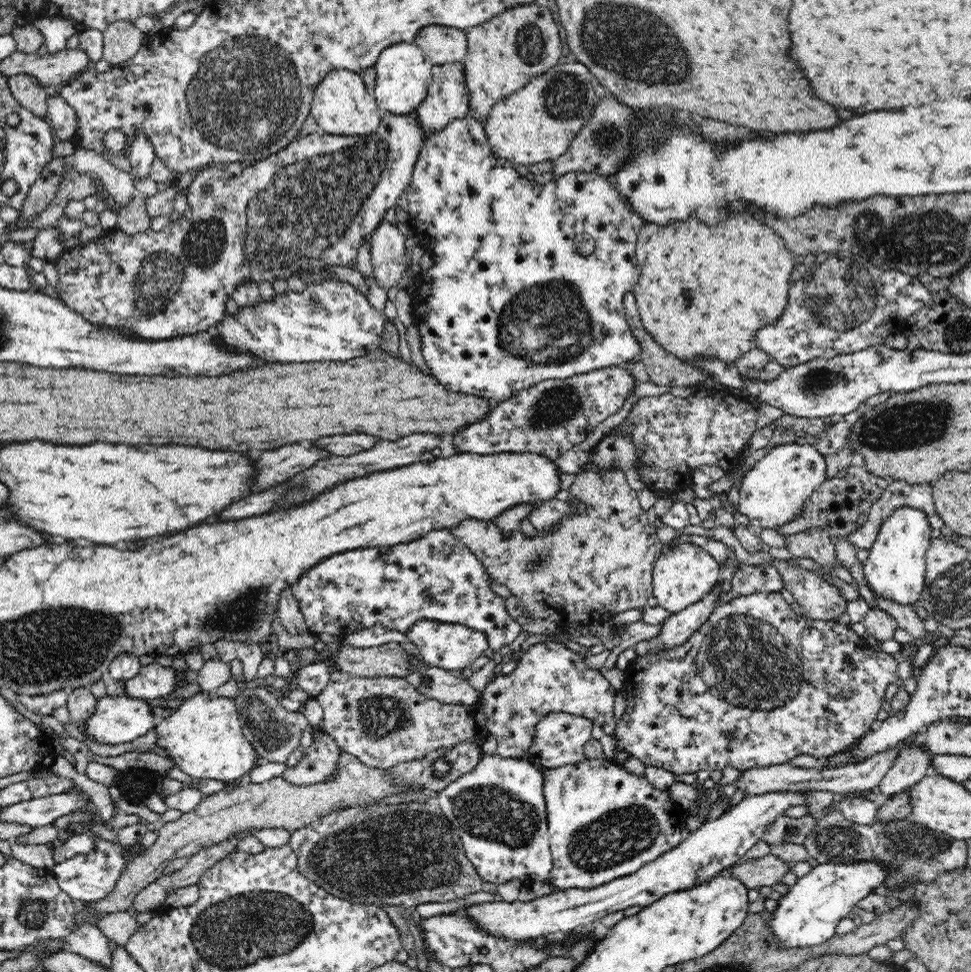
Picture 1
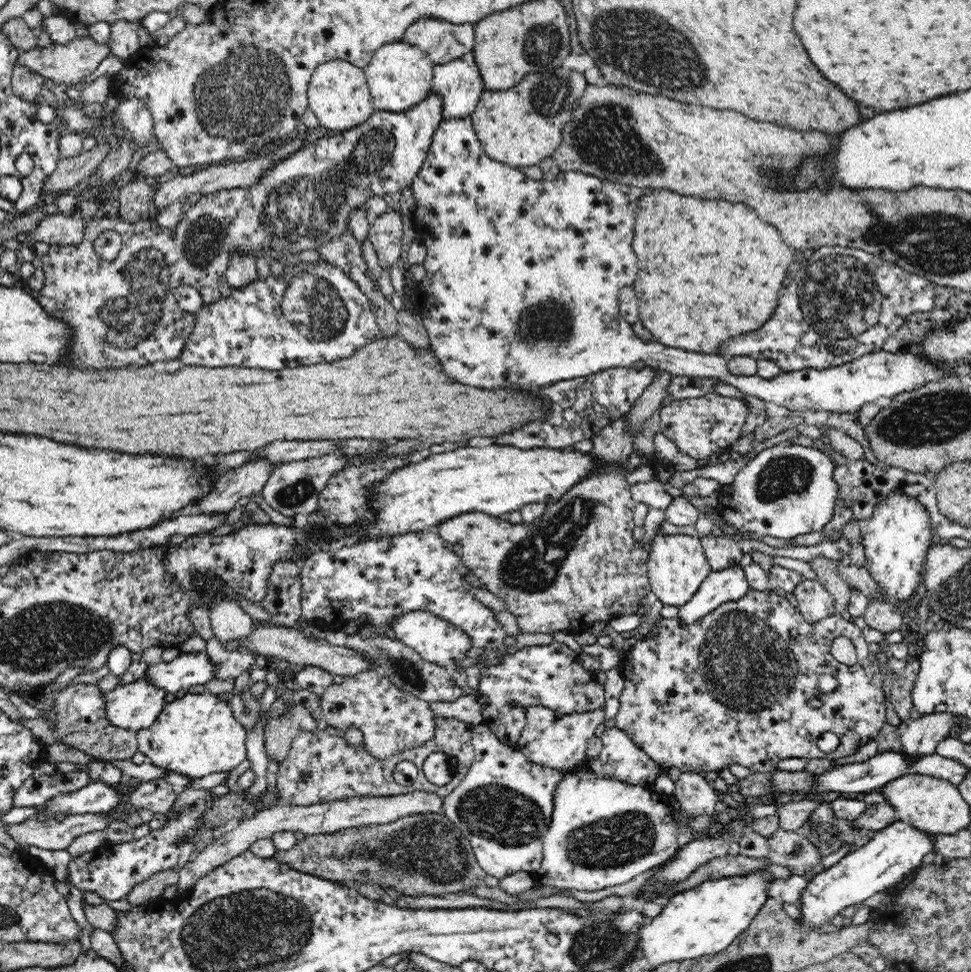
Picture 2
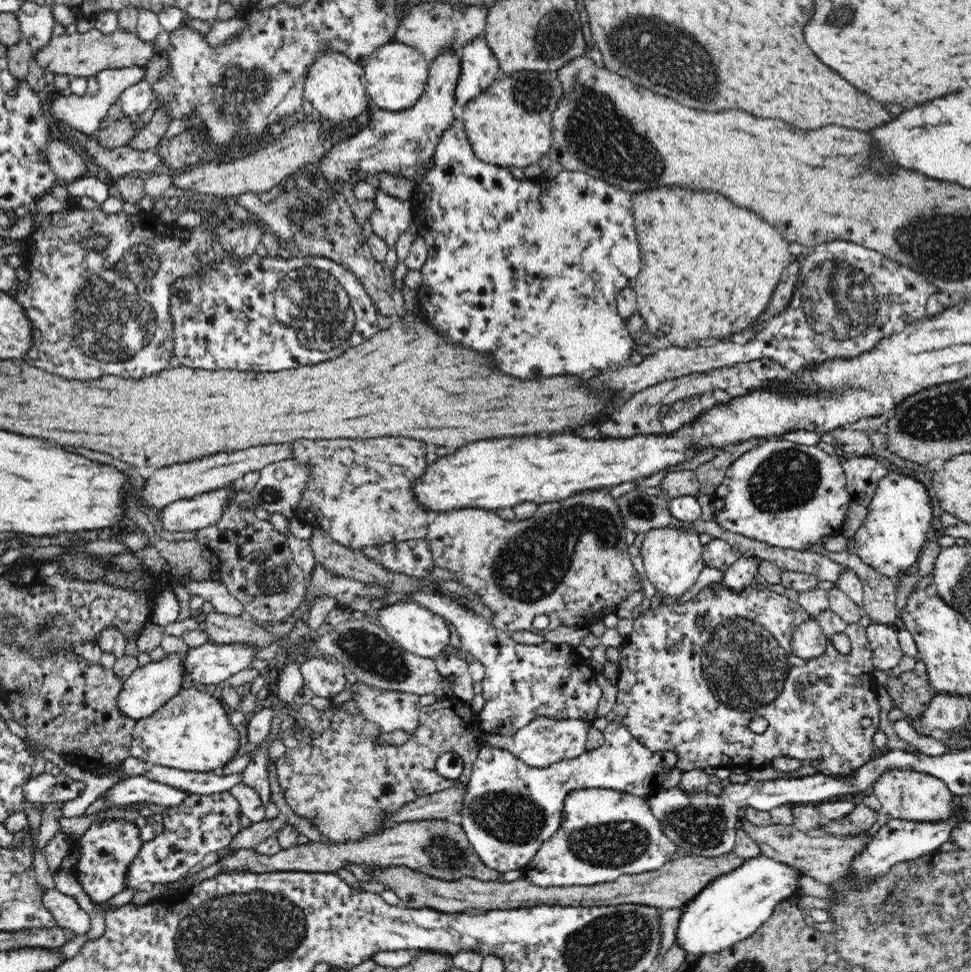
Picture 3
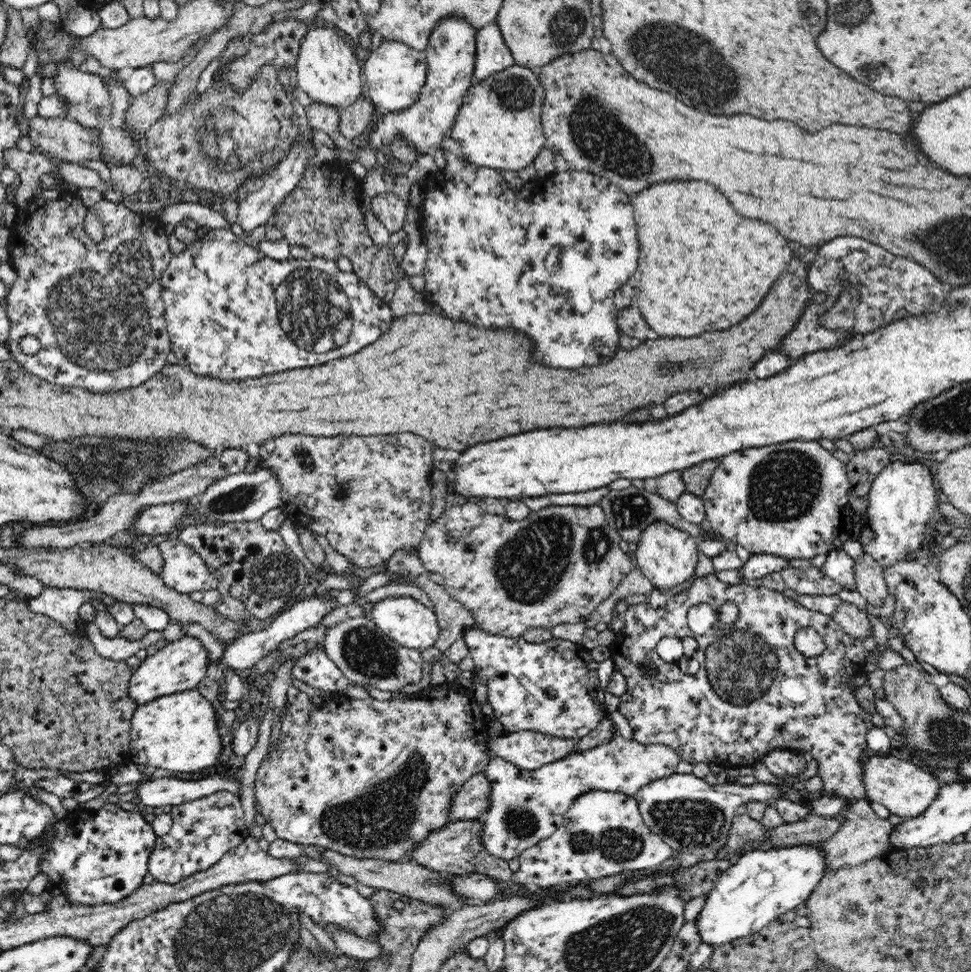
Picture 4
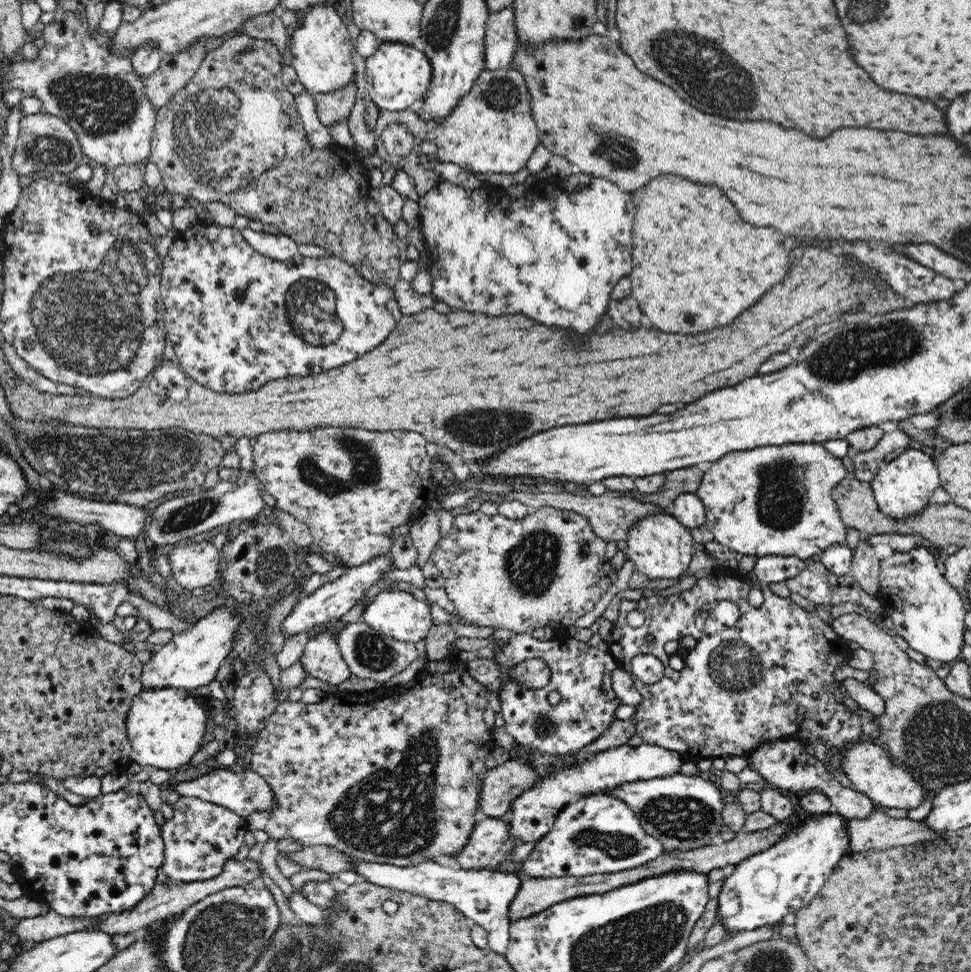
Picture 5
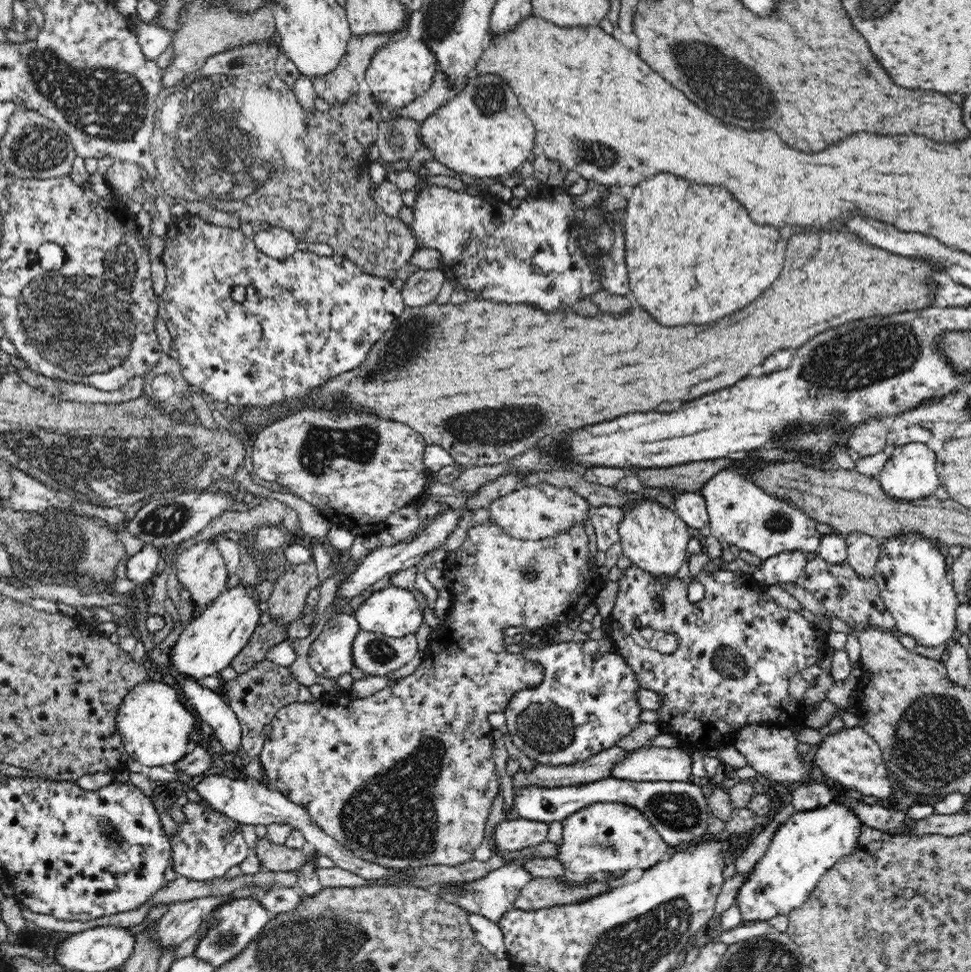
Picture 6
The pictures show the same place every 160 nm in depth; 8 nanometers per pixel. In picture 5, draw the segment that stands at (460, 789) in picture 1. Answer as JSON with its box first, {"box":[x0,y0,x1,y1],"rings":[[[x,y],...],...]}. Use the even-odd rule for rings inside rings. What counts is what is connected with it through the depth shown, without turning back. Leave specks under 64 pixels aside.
{"box":[506,743,684,846],"rings":[[[641,743],[637,746],[622,745],[595,753],[574,764],[552,767],[550,772],[540,774],[534,786],[522,790],[510,804],[512,818],[506,822],[510,826],[510,839],[514,846],[522,843],[538,842],[552,830],[557,814],[578,798],[592,793],[613,791],[621,784],[652,778],[664,778],[680,773],[684,763],[683,755],[661,746]]]}

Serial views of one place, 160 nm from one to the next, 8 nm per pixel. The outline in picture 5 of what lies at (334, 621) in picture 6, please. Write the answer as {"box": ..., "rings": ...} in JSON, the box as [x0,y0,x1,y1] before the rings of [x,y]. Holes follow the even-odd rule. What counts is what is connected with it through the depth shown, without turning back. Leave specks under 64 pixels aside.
{"box":[299,627,350,686],"rings":[[[338,627],[334,630],[326,628],[308,641],[304,647],[302,658],[299,660],[307,677],[333,686],[350,678],[350,669],[336,645],[338,631]]]}

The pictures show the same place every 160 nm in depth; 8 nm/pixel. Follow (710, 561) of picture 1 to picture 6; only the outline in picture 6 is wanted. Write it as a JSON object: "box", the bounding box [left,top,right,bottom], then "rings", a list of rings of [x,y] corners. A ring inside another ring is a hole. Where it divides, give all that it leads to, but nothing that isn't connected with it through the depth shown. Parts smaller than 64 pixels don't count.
{"box":[619,500,693,578],"rings":[[[646,500],[638,506],[628,508],[619,526],[623,555],[632,561],[632,565],[658,578],[676,576],[685,564],[688,543],[693,533],[676,513],[654,500]]]}

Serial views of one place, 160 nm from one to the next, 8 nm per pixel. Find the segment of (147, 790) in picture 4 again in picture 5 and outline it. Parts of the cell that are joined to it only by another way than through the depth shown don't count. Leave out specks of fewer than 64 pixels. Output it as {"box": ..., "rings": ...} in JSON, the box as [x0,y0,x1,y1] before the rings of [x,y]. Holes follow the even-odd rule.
{"box":[169,767,272,817],"rings":[[[248,767],[239,773],[229,769],[213,770],[195,779],[174,784],[169,791],[176,791],[180,797],[196,797],[214,804],[221,804],[244,817],[250,816],[254,810],[266,810],[272,806],[272,791],[268,783]]]}

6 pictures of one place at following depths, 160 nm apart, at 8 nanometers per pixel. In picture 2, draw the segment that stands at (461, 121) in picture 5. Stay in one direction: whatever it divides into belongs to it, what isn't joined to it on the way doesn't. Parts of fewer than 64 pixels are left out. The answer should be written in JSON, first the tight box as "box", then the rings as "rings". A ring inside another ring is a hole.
{"box":[471,70,588,167],"rings":[[[575,70],[568,74],[568,78],[556,76],[556,72],[545,71],[528,74],[522,82],[498,92],[484,92],[476,110],[471,114],[476,135],[481,142],[482,150],[486,156],[515,167],[529,167],[538,164],[540,160],[548,158],[562,142],[562,132],[573,119],[573,110],[580,105],[582,96],[588,88],[585,74]]]}

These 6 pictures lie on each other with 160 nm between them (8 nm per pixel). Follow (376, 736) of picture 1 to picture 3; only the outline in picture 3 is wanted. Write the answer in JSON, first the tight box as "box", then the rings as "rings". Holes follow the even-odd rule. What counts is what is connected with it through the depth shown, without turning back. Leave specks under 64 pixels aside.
{"box":[346,681,420,736],"rings":[[[362,681],[346,689],[352,692],[350,700],[356,702],[358,711],[378,727],[380,734],[402,730],[412,736],[417,731],[420,695],[386,691]]]}

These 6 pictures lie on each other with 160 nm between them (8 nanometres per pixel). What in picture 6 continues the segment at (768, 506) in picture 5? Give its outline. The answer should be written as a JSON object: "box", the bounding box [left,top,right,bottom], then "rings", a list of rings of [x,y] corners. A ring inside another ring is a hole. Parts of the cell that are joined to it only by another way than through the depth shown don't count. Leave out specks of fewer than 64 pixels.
{"box":[698,446,838,561],"rings":[[[776,446],[764,447],[764,449],[754,449],[741,455],[739,464],[728,466],[724,470],[718,471],[710,480],[706,480],[698,493],[704,497],[707,513],[709,516],[709,530],[721,544],[734,545],[740,551],[747,551],[757,556],[760,561],[767,560],[772,556],[788,553],[800,552],[807,556],[815,556],[821,538],[823,537],[816,529],[816,521],[810,518],[804,510],[800,510],[789,498],[778,498],[773,494],[768,494],[761,486],[753,481],[751,476],[755,473],[755,466],[760,463],[802,463],[806,466],[814,467],[822,471],[833,471],[838,468],[831,456],[815,456],[807,450],[790,450],[789,448],[777,448]]]}

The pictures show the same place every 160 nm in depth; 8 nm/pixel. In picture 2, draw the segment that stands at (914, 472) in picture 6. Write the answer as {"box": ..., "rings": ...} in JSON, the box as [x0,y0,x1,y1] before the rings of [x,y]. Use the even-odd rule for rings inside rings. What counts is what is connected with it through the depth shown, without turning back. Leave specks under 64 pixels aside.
{"box":[858,490,933,602],"rings":[[[894,490],[885,501],[879,502],[871,517],[858,521],[861,538],[864,545],[866,562],[864,568],[872,576],[872,579],[890,596],[900,601],[907,602],[915,594],[920,583],[921,573],[928,548],[932,545],[933,528],[929,519],[928,511],[920,501],[904,493]]]}

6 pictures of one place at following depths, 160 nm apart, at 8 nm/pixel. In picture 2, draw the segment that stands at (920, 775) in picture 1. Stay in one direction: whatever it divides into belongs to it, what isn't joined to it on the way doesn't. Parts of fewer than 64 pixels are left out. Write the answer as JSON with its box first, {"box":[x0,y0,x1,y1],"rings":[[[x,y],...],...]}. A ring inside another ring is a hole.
{"box":[897,713,955,759],"rings":[[[948,713],[927,714],[903,721],[897,726],[902,755],[912,759],[936,753],[936,747],[950,734],[955,716]]]}

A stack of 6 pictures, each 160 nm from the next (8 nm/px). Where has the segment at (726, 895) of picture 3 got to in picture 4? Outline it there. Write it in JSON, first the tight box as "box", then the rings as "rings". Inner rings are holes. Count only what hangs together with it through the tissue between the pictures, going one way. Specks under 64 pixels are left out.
{"box":[694,845,827,947],"rings":[[[814,845],[763,848],[740,854],[734,859],[730,868],[720,874],[714,888],[706,895],[704,906],[694,919],[696,931],[702,939],[702,943],[717,947],[756,934],[784,912],[788,912],[788,910],[796,908],[798,904],[804,903],[827,871],[822,858],[824,858],[822,851],[816,849]]]}

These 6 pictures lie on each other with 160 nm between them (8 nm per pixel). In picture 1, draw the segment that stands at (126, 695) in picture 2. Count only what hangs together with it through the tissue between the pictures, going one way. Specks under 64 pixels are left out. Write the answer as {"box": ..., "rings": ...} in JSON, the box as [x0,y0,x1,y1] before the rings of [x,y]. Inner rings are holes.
{"box":[78,696,158,744],"rings":[[[106,696],[98,699],[94,714],[86,718],[78,730],[91,740],[100,744],[122,744],[132,742],[139,736],[144,736],[150,728],[157,726],[158,720],[150,713],[150,706],[145,700],[134,699],[128,696]]]}

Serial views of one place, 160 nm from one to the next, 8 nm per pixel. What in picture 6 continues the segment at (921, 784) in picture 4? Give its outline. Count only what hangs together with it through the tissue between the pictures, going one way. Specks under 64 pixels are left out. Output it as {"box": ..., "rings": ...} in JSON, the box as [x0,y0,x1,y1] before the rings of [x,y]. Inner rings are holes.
{"box":[810,727,894,800],"rings":[[[862,727],[844,728],[834,735],[826,735],[822,741],[813,749],[810,755],[813,766],[818,766],[824,774],[834,782],[838,782],[842,787],[852,788],[856,792],[862,793],[865,797],[874,797],[878,800],[890,800],[894,796],[894,777],[890,775],[882,749],[878,743]]]}

